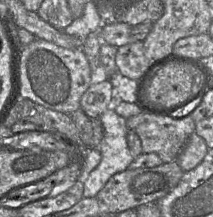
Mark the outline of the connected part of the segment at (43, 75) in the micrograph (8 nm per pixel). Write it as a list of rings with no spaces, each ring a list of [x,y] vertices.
[[[35,39],[20,52],[20,96],[44,107],[67,113],[80,108],[80,100],[91,85],[91,69],[82,49],[67,49]]]

